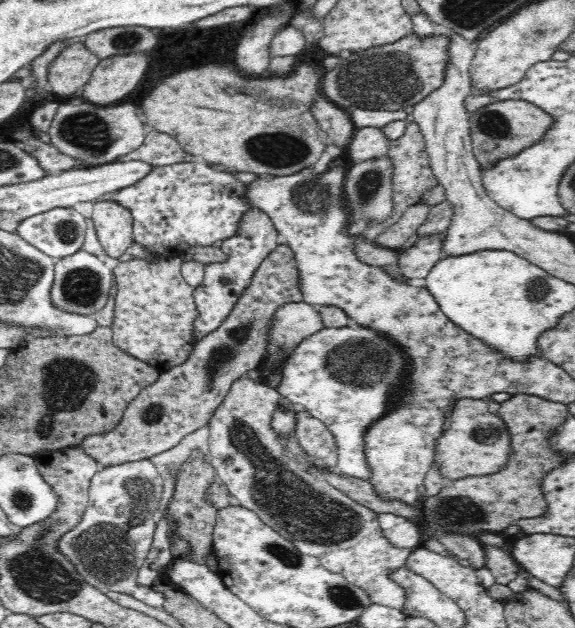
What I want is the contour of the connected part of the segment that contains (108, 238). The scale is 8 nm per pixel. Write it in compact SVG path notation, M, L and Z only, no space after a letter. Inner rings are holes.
M116 201L94 203L91 216L97 237L106 255L119 258L133 242L133 217Z

